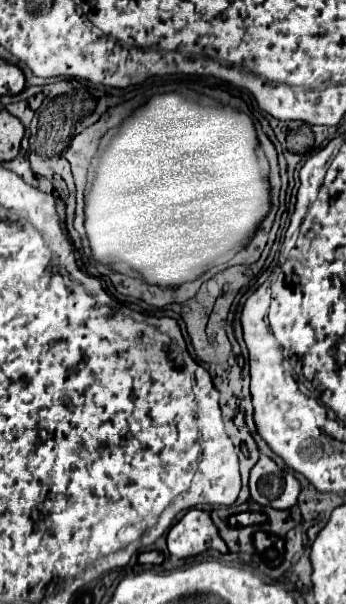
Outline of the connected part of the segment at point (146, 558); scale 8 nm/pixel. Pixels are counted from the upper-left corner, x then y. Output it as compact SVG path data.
M158 551L143 552L138 555L139 564L160 565L163 563L165 556Z

